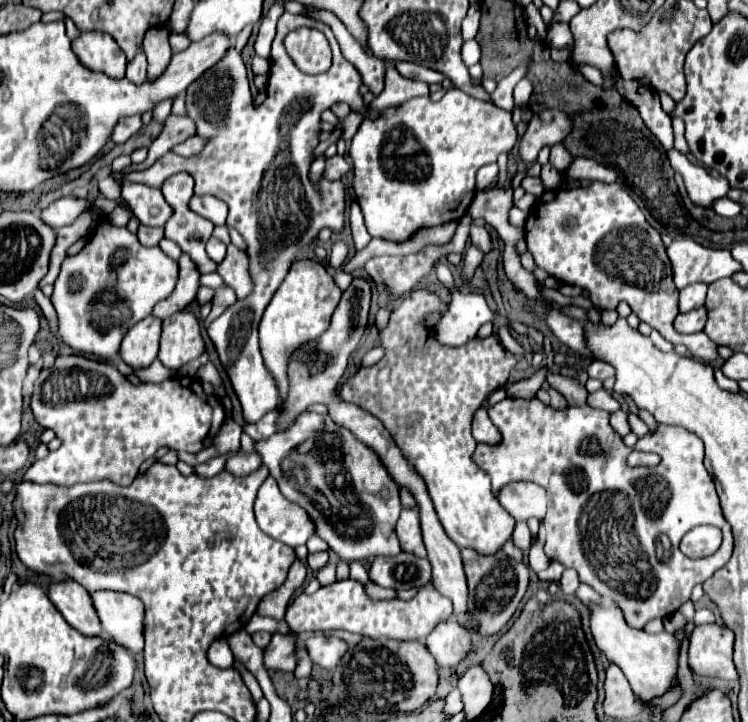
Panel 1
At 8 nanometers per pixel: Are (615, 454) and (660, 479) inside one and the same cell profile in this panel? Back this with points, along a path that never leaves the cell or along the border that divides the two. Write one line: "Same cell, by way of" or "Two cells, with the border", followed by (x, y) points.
Same cell, by way of (622, 482), (636, 494)

